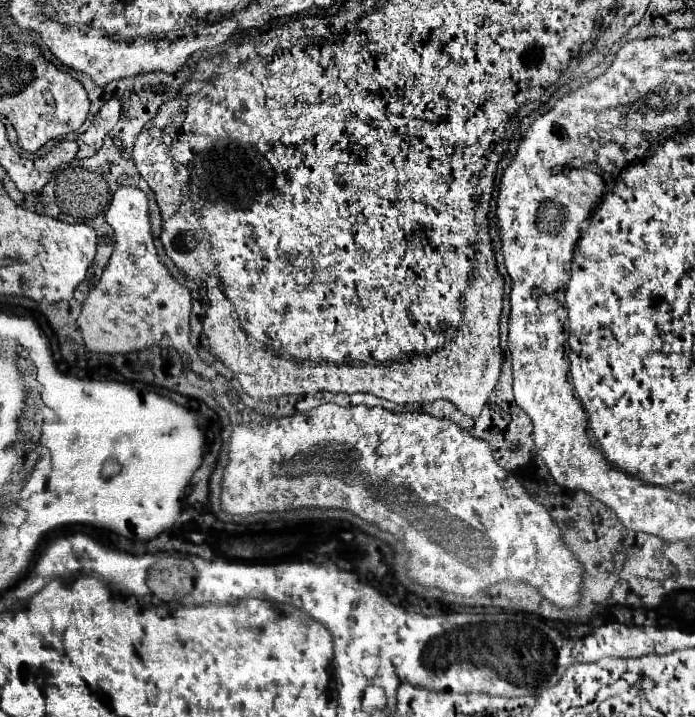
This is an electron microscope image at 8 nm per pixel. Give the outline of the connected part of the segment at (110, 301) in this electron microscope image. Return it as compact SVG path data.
M121 187L115 191L109 209L105 211L105 221L111 225L115 233L115 251L111 255L111 261L107 269L103 271L103 277L97 287L91 289L89 297L83 303L83 309L79 307L80 335L77 335L77 343L83 343L93 353L131 353L131 351L143 351L153 345L159 347L173 347L177 349L183 359L195 359L195 347L189 341L189 315L191 315L191 295L185 285L175 281L167 267L159 261L157 249L151 235L151 223L147 213L147 197L143 191L135 187Z

